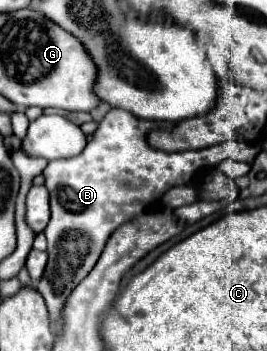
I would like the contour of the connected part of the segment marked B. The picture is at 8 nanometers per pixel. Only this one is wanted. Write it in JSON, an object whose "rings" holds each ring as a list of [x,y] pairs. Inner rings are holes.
{"rings":[[[111,109],[99,123],[97,131],[93,133],[81,155],[71,159],[57,159],[45,167],[45,187],[51,195],[51,221],[43,231],[49,243],[49,261],[37,285],[37,291],[43,295],[51,321],[57,329],[61,329],[63,325],[65,299],[71,295],[73,287],[77,287],[95,267],[109,235],[119,225],[149,209],[153,201],[157,203],[171,187],[189,183],[193,179],[193,173],[215,167],[227,158],[234,159],[235,155],[231,153],[234,143],[232,140],[207,149],[177,153],[153,149],[147,143],[147,133],[153,127],[171,125],[173,123],[151,123],[131,115],[129,111]],[[69,233],[85,235],[89,243]]]}

